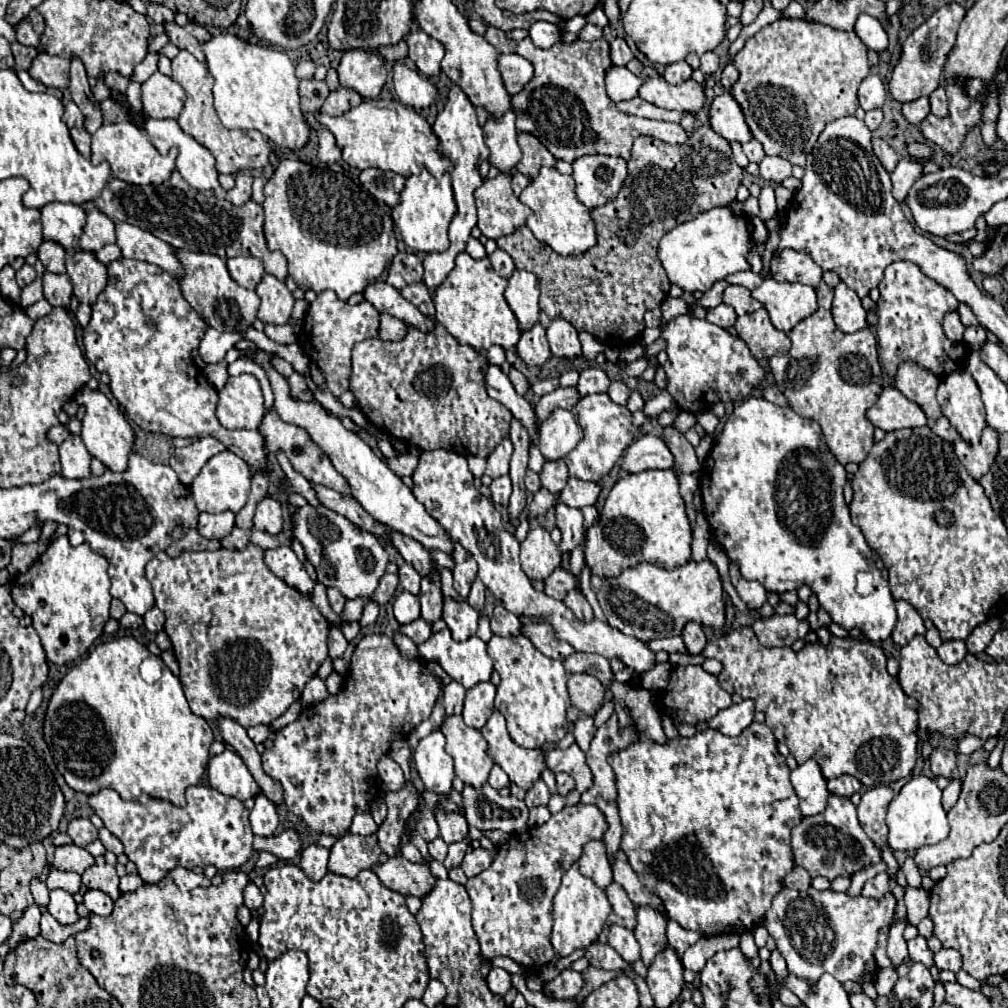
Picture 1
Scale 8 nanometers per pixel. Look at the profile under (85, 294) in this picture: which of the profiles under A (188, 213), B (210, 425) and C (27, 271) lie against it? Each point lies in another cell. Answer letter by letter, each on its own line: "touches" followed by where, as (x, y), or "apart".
A: apart
B: touches (103, 288)
C: apart

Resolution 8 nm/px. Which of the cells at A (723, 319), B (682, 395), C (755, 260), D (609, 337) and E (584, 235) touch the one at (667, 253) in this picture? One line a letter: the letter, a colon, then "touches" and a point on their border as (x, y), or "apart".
A: apart
B: apart
C: touches (747, 258)
D: touches (672, 229)
E: apart

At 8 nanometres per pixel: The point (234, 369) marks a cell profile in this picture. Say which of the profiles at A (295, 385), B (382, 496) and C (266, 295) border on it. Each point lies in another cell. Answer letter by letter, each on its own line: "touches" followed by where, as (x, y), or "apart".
A: apart
B: touches (269, 381)
C: apart

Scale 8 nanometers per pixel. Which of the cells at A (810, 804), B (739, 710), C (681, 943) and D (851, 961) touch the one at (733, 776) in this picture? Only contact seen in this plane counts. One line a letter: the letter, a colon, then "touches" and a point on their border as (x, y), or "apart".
A: touches (795, 794)
B: touches (729, 735)
C: touches (685, 927)
D: touches (770, 903)

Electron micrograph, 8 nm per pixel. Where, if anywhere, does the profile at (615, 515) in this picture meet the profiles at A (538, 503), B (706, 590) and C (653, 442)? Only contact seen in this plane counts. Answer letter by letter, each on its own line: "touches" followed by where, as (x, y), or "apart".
A: apart
B: touches (648, 563)
C: touches (652, 468)

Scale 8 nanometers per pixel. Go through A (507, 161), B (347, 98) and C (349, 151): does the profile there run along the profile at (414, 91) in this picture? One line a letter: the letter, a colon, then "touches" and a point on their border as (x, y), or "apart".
A: apart
B: apart
C: touches (405, 104)

